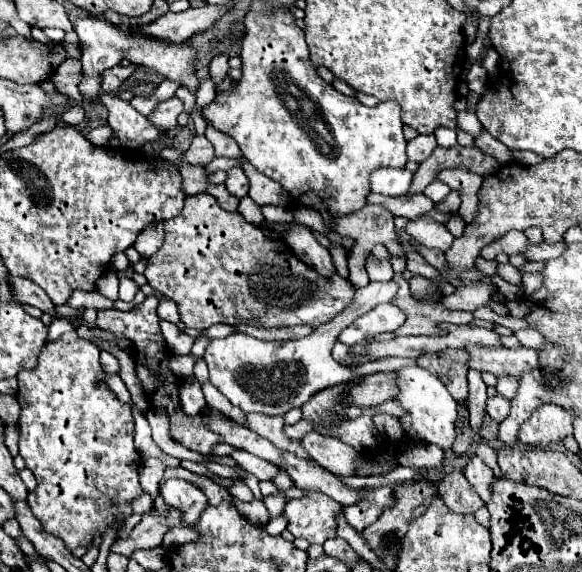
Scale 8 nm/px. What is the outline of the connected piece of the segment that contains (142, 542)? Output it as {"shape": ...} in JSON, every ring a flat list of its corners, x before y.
{"shape":[[167,506,167,512,161,514,157,510,143,514,141,522,133,528,127,540,119,540,111,546,111,552,121,552,125,556,131,556,137,548,157,548,163,540,163,536,173,528,181,524,181,512,179,508]]}

